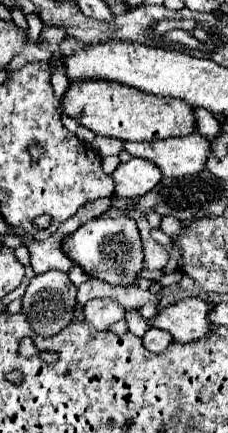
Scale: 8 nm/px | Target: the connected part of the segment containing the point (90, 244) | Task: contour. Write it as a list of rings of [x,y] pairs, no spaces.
[[[100,217],[88,219],[72,235],[62,241],[62,251],[66,257],[74,259],[88,275],[104,279],[118,285],[134,285],[136,275],[142,271],[142,243],[132,219]]]

